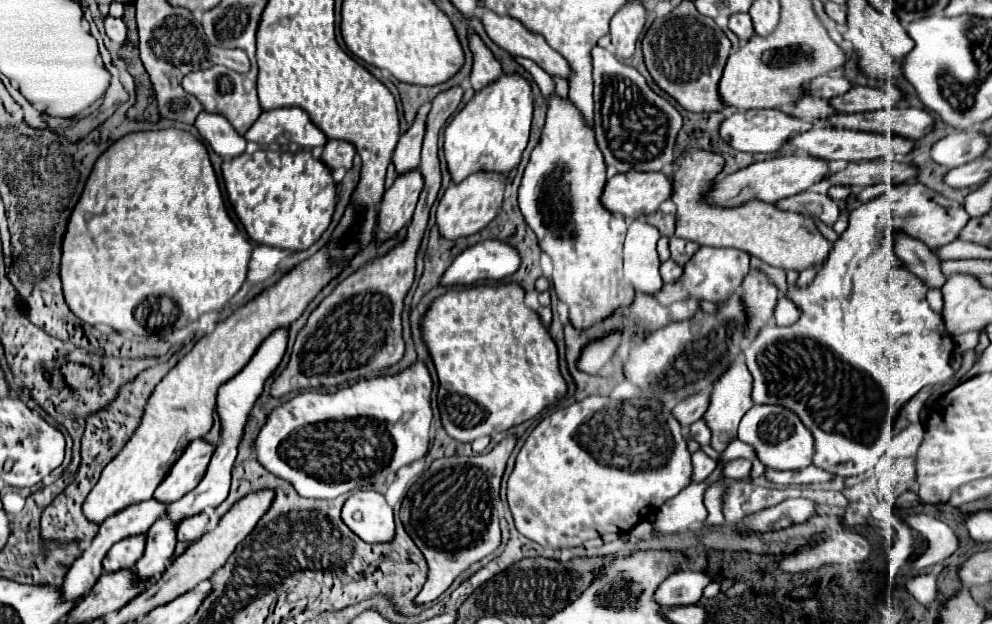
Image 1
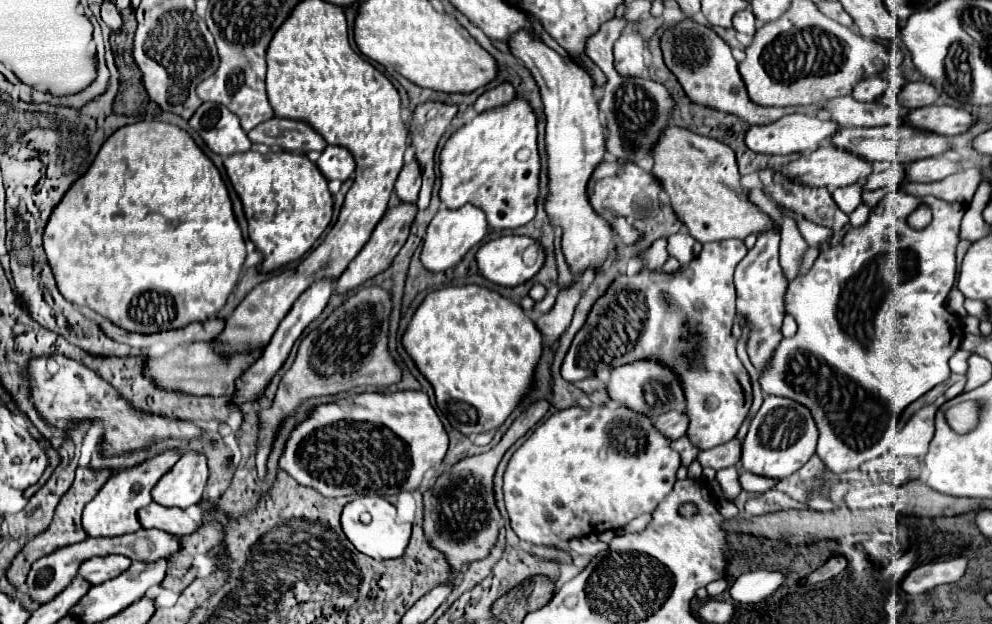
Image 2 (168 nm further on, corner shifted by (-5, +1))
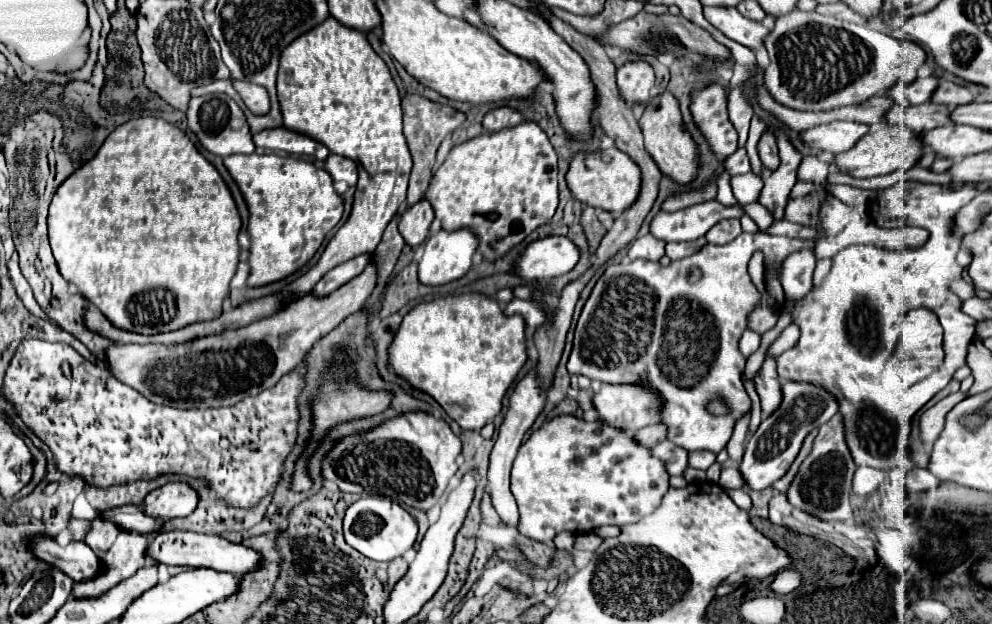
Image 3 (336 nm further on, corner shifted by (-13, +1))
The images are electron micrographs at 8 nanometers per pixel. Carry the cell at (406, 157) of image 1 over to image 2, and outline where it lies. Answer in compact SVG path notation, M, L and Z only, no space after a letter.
M413 160L413 164L403 166L395 184L395 192L401 202L415 204L419 196L419 188L421 188L421 172L419 172L419 164Z

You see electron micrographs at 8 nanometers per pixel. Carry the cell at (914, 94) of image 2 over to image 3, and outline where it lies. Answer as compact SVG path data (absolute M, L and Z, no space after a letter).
M939 80L939 86L935 88L933 96L931 96L931 102L935 104L947 104L947 106L961 106L961 104L967 104L973 100L973 94L965 88L965 86L959 86L955 82L949 82L949 80Z

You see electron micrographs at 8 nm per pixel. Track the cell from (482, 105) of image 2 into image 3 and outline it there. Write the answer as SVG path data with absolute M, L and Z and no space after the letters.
M501 106L495 110L489 110L483 118L483 128L485 130L499 130L499 128L507 128L513 124L521 124L523 116L511 108L511 106Z

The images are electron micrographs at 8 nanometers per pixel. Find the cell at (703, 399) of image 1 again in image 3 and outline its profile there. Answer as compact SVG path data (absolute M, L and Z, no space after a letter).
M657 422L657 424L651 424L651 426L645 426L645 428L641 428L641 430L637 430L635 432L635 438L643 444L643 446L653 446L653 444L657 444L657 442L663 442L665 438L667 438L667 426L661 422Z

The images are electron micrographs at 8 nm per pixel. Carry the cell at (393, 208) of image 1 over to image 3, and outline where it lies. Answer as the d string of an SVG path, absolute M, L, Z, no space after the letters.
M371 260L367 270L323 300L305 296L303 300L285 306L269 318L185 344L113 344L107 350L107 360L117 380L135 388L155 404L183 410L233 406L247 396L257 396L265 388L275 386L281 376L299 366L299 362L319 338L323 338L329 330L333 330L339 322L357 312L367 302L375 286L377 262Z

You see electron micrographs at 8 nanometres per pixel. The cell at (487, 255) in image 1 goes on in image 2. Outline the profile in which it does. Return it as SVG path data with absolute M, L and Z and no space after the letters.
M501 236L481 246L477 252L479 272L499 286L519 286L529 282L545 264L545 252L541 250L533 266L523 264L523 250L531 246L529 236Z

